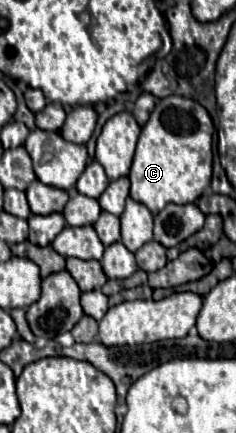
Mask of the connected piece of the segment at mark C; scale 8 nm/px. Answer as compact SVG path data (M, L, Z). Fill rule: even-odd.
M168 95L164 99L158 99L148 123L142 127L136 145L132 169L128 175L130 197L138 203L144 203L152 213L162 211L162 207L166 207L168 203L196 203L212 179L212 133L214 125L208 111L194 99L180 95Z

